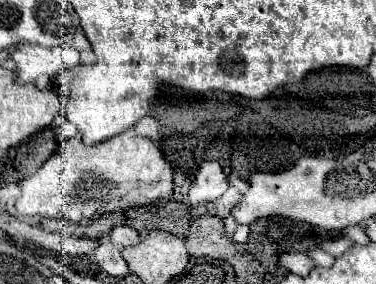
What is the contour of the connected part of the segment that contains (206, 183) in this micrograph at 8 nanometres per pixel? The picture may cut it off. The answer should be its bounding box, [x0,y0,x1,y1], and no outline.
[190,161,224,204]

